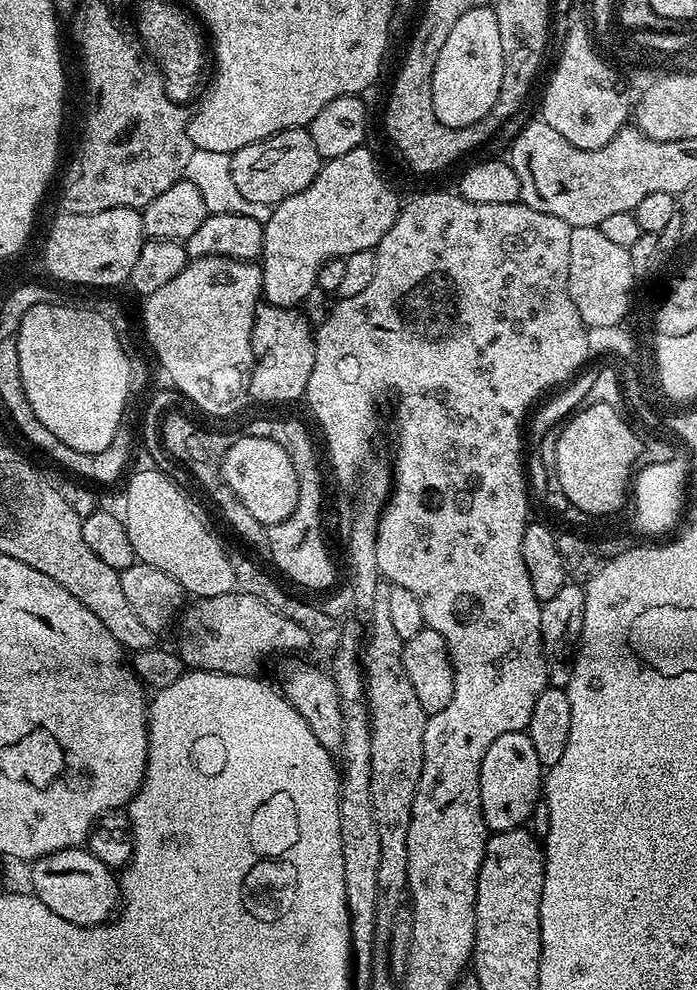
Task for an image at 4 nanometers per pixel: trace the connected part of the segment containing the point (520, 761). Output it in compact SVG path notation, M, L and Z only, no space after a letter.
M527 731L511 732L502 734L502 738L494 738L480 767L480 801L484 824L489 833L527 825L532 819L534 806L541 798L542 765L538 762L538 753Z

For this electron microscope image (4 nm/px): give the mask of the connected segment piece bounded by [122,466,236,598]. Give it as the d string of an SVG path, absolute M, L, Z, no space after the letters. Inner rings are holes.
M152 466L145 472L136 472L132 477L130 476L127 477L128 493L124 496L122 519L130 534L130 546L134 546L137 561L162 570L162 574L170 574L170 578L174 578L174 582L182 585L185 593L192 598L217 596L233 591L236 588L236 579L228 561L228 552L216 541L215 531L196 524L195 514L188 512L192 500L189 494L180 489L181 485L173 480L171 475Z

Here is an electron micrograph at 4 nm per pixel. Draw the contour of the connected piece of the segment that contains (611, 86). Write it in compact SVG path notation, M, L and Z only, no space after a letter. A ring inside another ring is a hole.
M577 14L567 17L568 29L564 32L564 45L560 48L560 57L556 60L556 69L552 72L552 77L548 80L548 85L544 88L544 97L540 100L540 112L544 124L553 130L558 130L566 142L578 146L582 150L598 150L614 138L621 128L625 127L630 120L630 100L624 93L624 84L616 77L616 72L600 57L598 49L592 45L593 33L590 31L590 24Z

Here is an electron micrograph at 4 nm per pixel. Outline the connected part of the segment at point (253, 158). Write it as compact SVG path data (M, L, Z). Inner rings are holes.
M291 128L265 140L242 146L242 150L231 153L234 186L249 202L262 202L273 206L281 204L286 198L306 190L310 182L320 172L321 159L310 138L307 128Z

